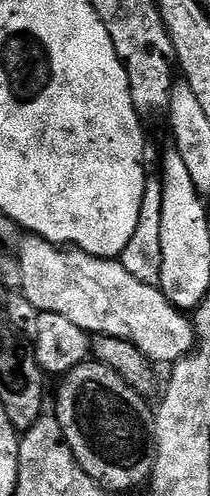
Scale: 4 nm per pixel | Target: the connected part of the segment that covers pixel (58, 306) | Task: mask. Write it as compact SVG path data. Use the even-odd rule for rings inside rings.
M31 234L17 244L16 250L22 274L20 294L40 313L68 317L94 337L107 335L128 341L158 365L173 365L194 350L193 322L172 306L157 286L137 280L121 262L63 249Z

